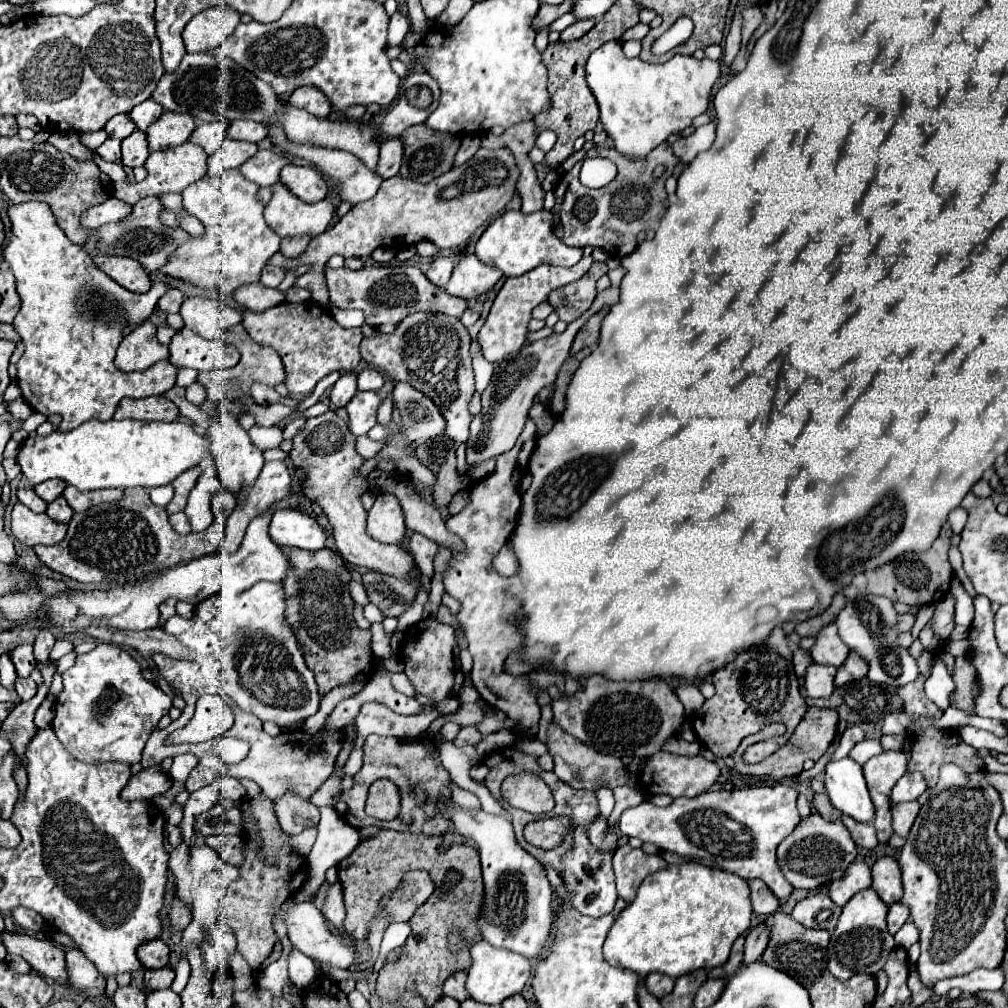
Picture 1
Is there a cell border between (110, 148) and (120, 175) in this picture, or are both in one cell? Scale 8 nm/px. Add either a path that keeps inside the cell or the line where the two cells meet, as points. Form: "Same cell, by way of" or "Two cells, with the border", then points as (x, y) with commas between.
Two cells, with the border (95, 151), (98, 152), (98, 155), (101, 157), (101, 160), (107, 162), (119, 162)

